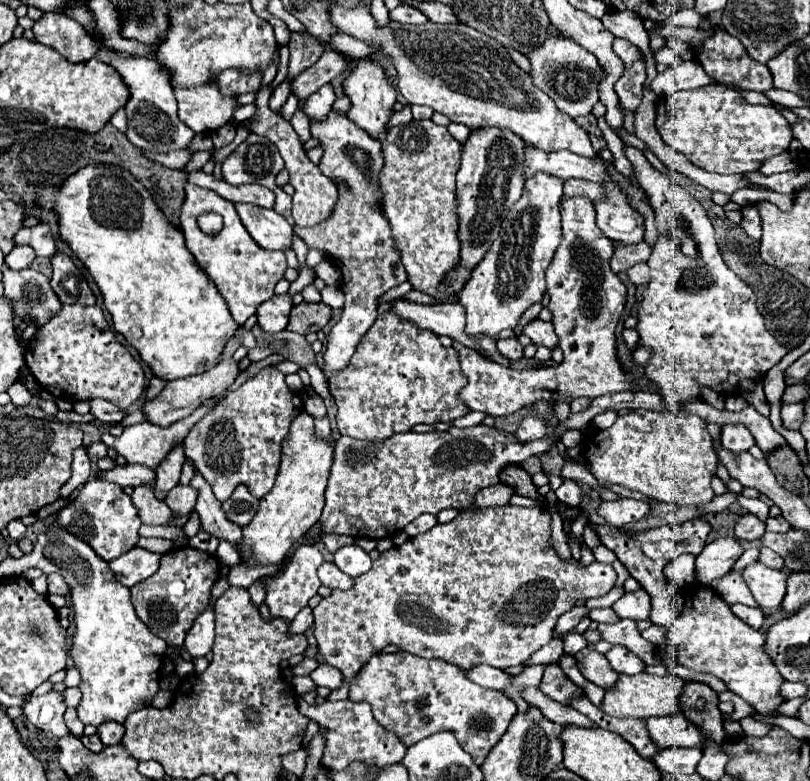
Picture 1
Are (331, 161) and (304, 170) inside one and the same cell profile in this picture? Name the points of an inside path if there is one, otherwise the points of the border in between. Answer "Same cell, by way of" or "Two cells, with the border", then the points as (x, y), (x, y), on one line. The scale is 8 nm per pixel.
Two cells, with the border (327, 220), (333, 214), (335, 204), (339, 199), (338, 183), (333, 182), (327, 175), (324, 175), (320, 171), (318, 164)

